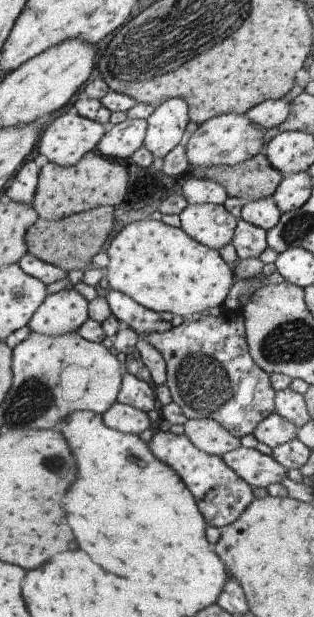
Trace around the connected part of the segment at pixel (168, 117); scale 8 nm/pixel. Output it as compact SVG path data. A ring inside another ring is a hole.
M169 98L155 107L147 118L144 146L156 158L164 158L182 142L190 122L189 108L182 98Z

